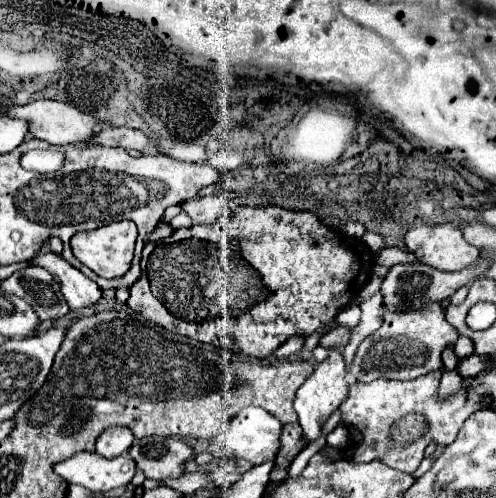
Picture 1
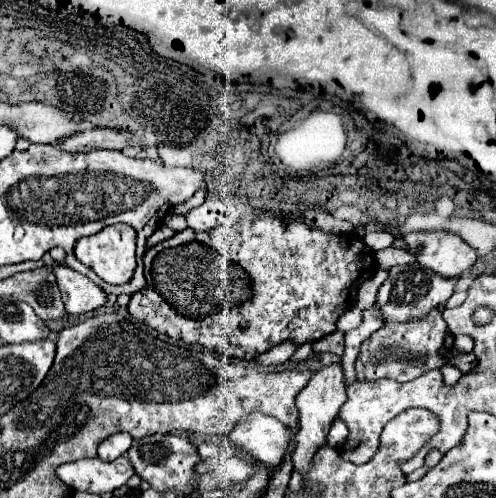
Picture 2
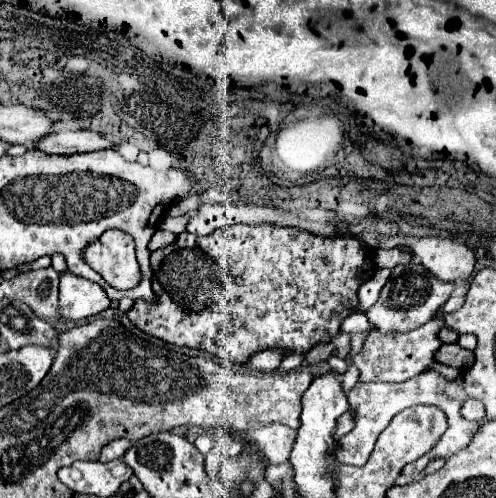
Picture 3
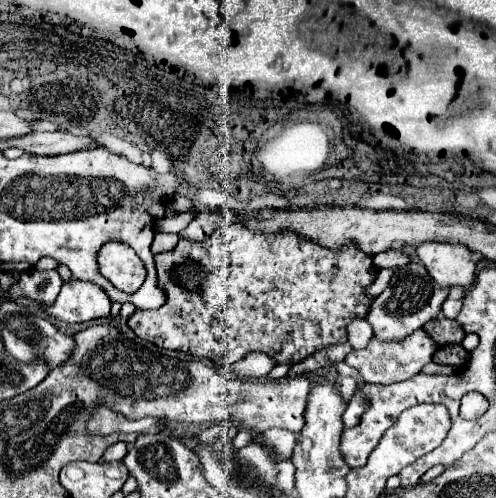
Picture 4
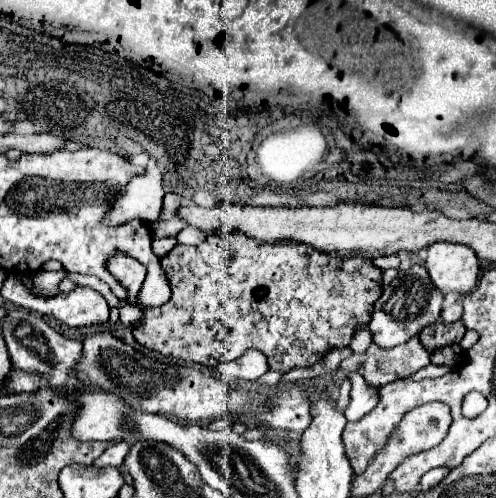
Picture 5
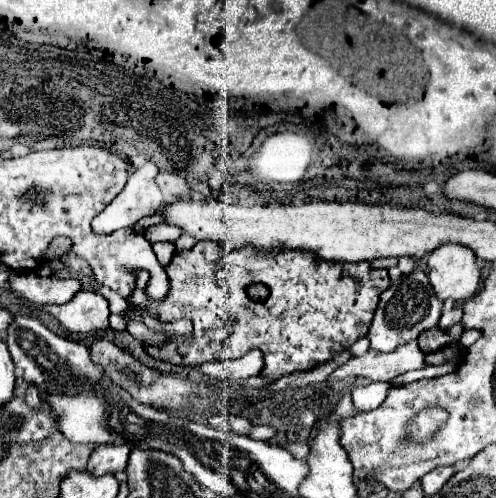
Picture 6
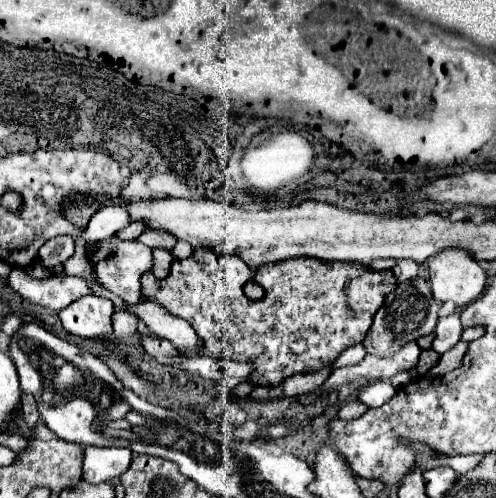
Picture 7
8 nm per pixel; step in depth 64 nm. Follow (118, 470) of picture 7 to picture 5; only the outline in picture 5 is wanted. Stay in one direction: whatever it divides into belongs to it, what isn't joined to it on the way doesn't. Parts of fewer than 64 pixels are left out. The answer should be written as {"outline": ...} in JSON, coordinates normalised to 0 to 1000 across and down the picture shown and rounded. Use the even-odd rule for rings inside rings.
{"outline":[[[246,884],[246,888],[234,888],[234,892],[218,896],[218,900],[210,904],[210,912],[206,912],[190,932],[202,932],[202,940],[210,940],[210,936],[246,936],[258,904],[262,904],[262,900],[258,900],[258,892],[254,892],[250,884]]]}

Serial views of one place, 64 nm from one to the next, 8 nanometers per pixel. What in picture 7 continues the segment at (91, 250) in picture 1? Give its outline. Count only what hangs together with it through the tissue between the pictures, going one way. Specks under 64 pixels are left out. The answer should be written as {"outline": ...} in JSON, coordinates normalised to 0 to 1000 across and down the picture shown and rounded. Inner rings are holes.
{"outline":[[[395,498],[379,518],[351,522],[343,550],[331,562],[313,562],[310,550],[296,554],[296,546],[290,546],[282,564],[290,606],[315,606],[347,635],[371,639],[387,651],[407,683],[395,715],[512,723],[516,739],[504,763],[520,775],[556,775],[589,751],[629,747],[637,739],[653,739],[653,731],[669,731],[698,699],[738,679],[774,594],[798,578],[790,542],[758,546],[722,526],[649,526],[625,514],[601,514],[556,526],[552,542],[540,530],[508,542],[500,530],[492,530],[492,522],[484,522],[484,514],[435,510],[423,498]],[[500,562],[520,562],[520,570],[536,578],[536,594],[528,602],[512,606],[496,598],[492,570]]]}

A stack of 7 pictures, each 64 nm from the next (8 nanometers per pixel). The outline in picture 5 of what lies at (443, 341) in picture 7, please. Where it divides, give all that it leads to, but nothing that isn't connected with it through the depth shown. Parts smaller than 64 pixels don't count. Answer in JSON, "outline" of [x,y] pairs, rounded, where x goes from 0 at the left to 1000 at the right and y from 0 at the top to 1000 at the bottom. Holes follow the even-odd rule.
{"outline":[[[915,606],[899,618],[891,618],[891,643],[895,647],[919,647],[931,635],[931,606]]]}

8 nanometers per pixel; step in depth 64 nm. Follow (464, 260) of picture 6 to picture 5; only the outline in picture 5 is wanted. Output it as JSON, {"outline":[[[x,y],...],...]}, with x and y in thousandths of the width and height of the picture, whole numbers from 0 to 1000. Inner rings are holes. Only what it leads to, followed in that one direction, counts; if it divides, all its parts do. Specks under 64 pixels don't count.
{"outline":[[[867,490],[859,498],[855,534],[879,578],[895,590],[944,590],[964,566],[964,518],[952,498],[931,490]]]}

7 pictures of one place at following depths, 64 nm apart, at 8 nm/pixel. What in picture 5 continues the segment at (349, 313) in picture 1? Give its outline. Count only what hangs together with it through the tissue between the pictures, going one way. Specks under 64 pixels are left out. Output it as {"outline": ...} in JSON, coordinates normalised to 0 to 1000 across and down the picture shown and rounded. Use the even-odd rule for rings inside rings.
{"outline":[[[726,655],[710,675],[706,699],[710,699],[710,707],[734,707],[746,695],[746,687],[750,687],[750,679],[746,679],[742,655]]]}

